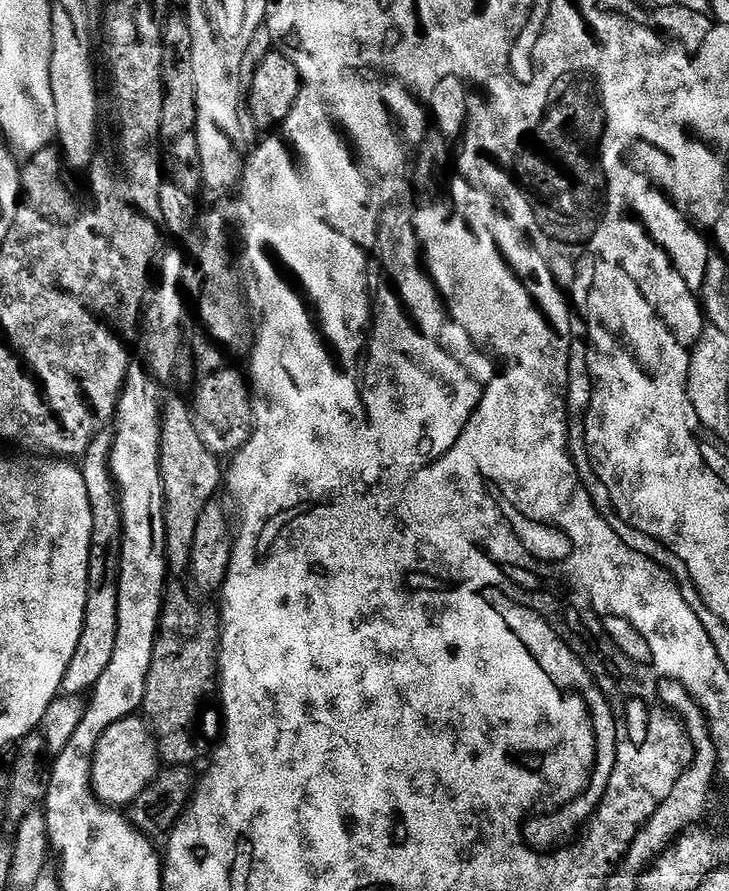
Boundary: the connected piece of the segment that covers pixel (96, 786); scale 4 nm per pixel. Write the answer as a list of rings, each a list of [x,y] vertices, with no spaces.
[[[136,714],[119,720],[117,724],[112,724],[100,735],[94,753],[92,787],[96,799],[101,804],[131,806],[143,791],[153,785],[162,772],[160,760],[156,757],[155,743],[157,744],[157,741],[150,731],[149,725]]]

